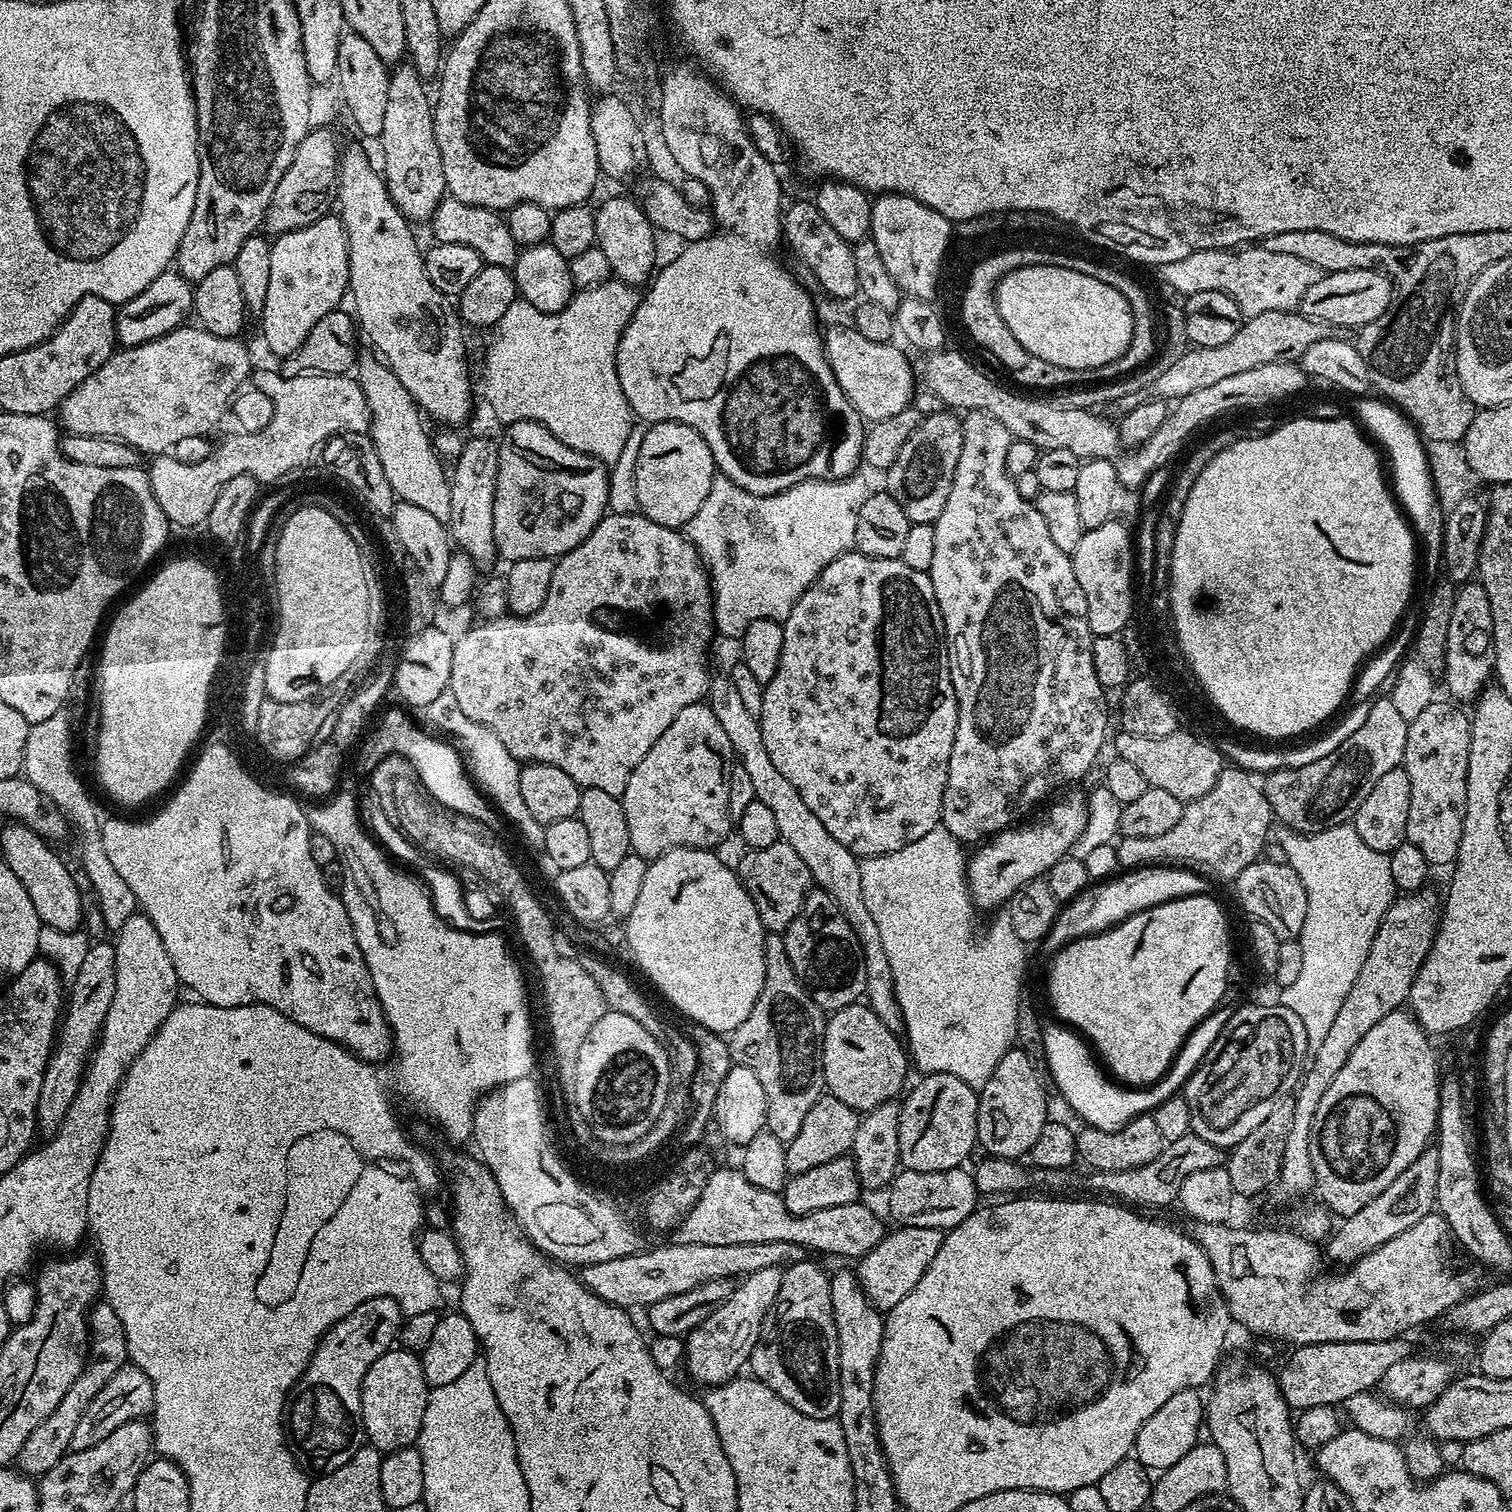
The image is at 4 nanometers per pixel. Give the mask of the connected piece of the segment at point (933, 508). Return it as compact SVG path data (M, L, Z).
M952 410L940 411L944 412L923 417L918 430L902 446L902 454L886 469L886 490L913 524L935 524L942 506L946 506L946 498L950 498L950 486L954 486L954 472L962 455L961 417Z

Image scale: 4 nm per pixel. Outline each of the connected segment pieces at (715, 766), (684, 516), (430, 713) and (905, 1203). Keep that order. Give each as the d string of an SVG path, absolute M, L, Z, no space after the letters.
M704 702L686 706L686 710L670 722L662 738L650 746L650 754L634 766L634 774L630 774L626 790L619 797L626 814L626 827L630 830L632 852L651 862L675 848L715 849L715 844L722 843L728 831L734 828L732 815L728 812L733 767L734 753L730 738L722 730L714 710Z
M662 422L651 425L642 441L634 470L634 486L637 487L637 506L648 520L663 528L683 529L702 510L706 494L718 475L710 446L694 430L678 422Z
M450 690L438 694L438 698L434 698L434 702L419 709L418 720L425 729L431 730L433 733L446 734L442 732L449 732L452 735L451 743L466 761L467 775L475 781L480 792L491 801L496 812L505 821L508 819L524 835L526 843L536 844L536 846L543 845L545 825L540 824L538 818L534 818L534 814L530 814L526 801L522 799L521 761L512 757L510 750L506 750L502 738L498 738L498 734L494 734L494 730L490 730L488 725L474 722L472 718L467 717Z
M967 1167L951 1168L941 1172L910 1172L897 1171L892 1177L892 1183L887 1189L888 1208L897 1221L897 1225L926 1226L947 1230L958 1226L978 1207L976 1178Z

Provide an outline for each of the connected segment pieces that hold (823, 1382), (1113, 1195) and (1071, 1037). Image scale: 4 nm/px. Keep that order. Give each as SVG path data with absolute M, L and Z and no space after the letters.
M811 1258L784 1268L782 1286L774 1298L774 1306L764 1315L760 1337L752 1351L751 1375L761 1380L782 1402L794 1406L802 1414L819 1420L833 1419L840 1411L840 1379L838 1378L838 1330L834 1326L832 1285L829 1273L823 1272Z
M1189 1134L1177 1140L1167 1141L1164 1149L1158 1154L1158 1158L1154 1158L1140 1168L1114 1172L1089 1171L1084 1184L1092 1192L1105 1192L1108 1195L1105 1197L1116 1202L1127 1202L1132 1206L1146 1204L1156 1208L1164 1208L1171 1200L1173 1203L1177 1199L1177 1192L1184 1179L1200 1170L1221 1167L1220 1156L1222 1156L1222 1150L1218 1146Z
M1217 1007L1211 1015L1196 1026L1187 1039L1184 1040L1179 1054L1173 1060L1168 1071L1147 1088L1127 1088L1113 1081L1110 1081L1110 1083L1104 1080L1101 1075L1104 1075L1104 1072L1097 1057L1091 1052L1089 1045L1073 1029L1062 1024L1057 1024L1058 1026L1047 1025L1043 1032L1043 1036L1048 1036L1048 1049L1045 1050L1046 1058L1052 1056L1052 1064L1048 1069L1050 1072L1056 1072L1055 1076L1053 1076L1055 1083L1060 1080L1055 1086L1055 1091L1058 1093L1061 1088L1064 1088L1059 1093L1059 1097L1065 1105L1072 1100L1072 1103L1067 1106L1069 1109L1073 1104L1076 1104L1072 1112L1080 1108L1080 1111L1076 1114L1077 1117L1081 1112L1084 1112L1080 1120L1085 1125L1100 1130L1117 1132L1136 1116L1151 1113L1166 1098L1177 1095L1183 1089L1189 1077L1196 1072L1196 1068L1204 1060L1210 1046L1213 1045L1225 1028L1232 1012L1230 1008L1226 1009L1224 1007Z

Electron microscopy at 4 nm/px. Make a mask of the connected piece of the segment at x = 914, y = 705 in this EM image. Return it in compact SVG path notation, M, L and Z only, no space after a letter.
M855 550L845 552L843 556L836 558L830 566L826 566L820 572L820 577L812 583L812 587L804 591L790 614L784 617L782 623L784 625L782 658L780 659L778 670L774 674L774 678L769 684L764 685L764 701L762 702L762 710L758 717L762 732L762 741L765 743L767 753L770 754L771 762L774 762L775 769L798 790L798 794L802 796L807 806L810 806L813 810L815 817L826 826L826 830L830 832L831 837L836 838L842 846L846 846L846 849L850 850L853 855L859 858L884 856L887 852L902 850L902 846L910 846L910 842L918 842L918 838L924 837L925 834L930 834L930 830L934 830L941 823L940 811L942 810L942 798L946 790L946 778L948 777L948 767L950 766L950 750L954 750L954 734L958 726L956 691L954 690L954 682L950 674L950 666L948 665L948 650L944 643L944 619L938 610L938 598L934 594L932 580L929 578L927 572L910 570L910 566L906 566L904 561L899 558L894 560L890 558L874 558Z

